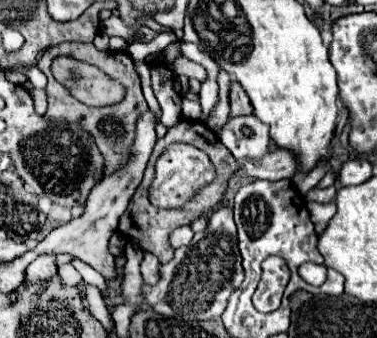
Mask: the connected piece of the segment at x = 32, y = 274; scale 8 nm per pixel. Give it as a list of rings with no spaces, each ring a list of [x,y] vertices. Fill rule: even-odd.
[[[42,255],[28,265],[26,279],[24,279],[24,289],[32,287],[32,285],[42,285],[42,283],[50,281],[54,275],[56,275],[54,255]]]

